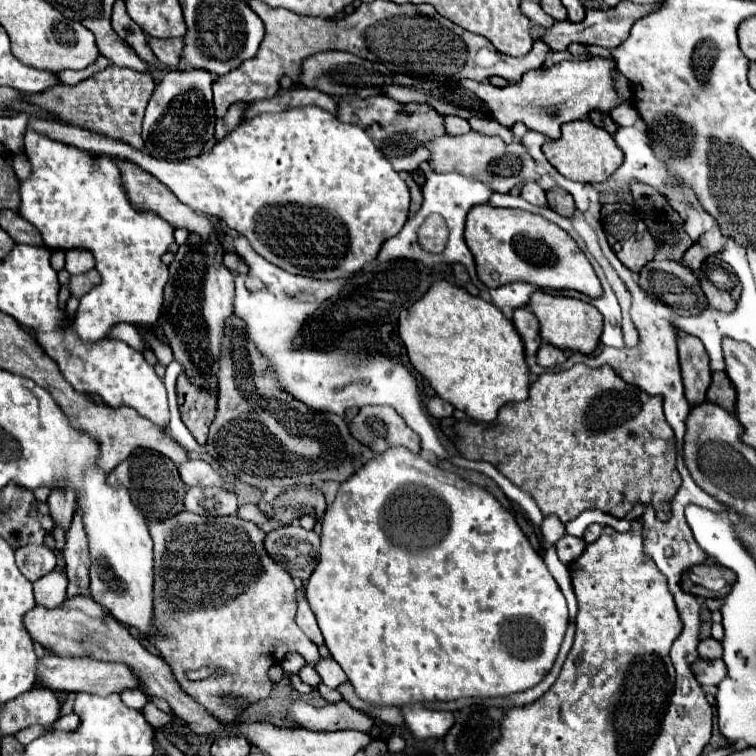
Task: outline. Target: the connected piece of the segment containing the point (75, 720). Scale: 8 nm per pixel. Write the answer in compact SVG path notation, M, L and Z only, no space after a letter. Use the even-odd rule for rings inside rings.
M71 713L69 715L62 716L57 720L57 723L54 723L53 727L55 729L71 731L77 728L79 725L79 717Z

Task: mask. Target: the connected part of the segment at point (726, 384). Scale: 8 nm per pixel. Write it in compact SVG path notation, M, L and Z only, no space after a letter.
M715 372L713 382L707 390L707 402L725 408L727 412L735 412L735 388L725 372Z

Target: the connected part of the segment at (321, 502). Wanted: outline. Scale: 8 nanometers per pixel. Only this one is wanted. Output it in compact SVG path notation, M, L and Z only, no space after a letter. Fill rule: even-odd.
M287 488L271 502L267 516L277 524L291 524L305 514L305 508L313 508L319 520L327 508L323 492L317 488Z

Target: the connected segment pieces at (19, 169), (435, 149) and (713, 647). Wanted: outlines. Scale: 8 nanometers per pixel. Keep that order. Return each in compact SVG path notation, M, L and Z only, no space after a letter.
M17 154L15 158L13 158L13 170L15 170L15 174L17 174L17 178L21 178L21 180L25 180L27 176L29 176L29 160L27 160L27 156L25 154Z
M473 130L463 134L463 136L445 134L439 138L431 138L427 142L427 148L431 152L429 166L435 172L459 172L467 178L475 178L475 180L487 184L493 192L505 194L523 182L539 178L537 170L535 170L535 162L527 154L523 144L517 144L517 142L505 144L497 136L483 136L483 134L473 132Z
M705 638L705 640L699 642L697 652L699 652L701 658L705 658L705 660L713 660L713 658L721 658L723 648L721 648L721 642L717 642L715 638Z

